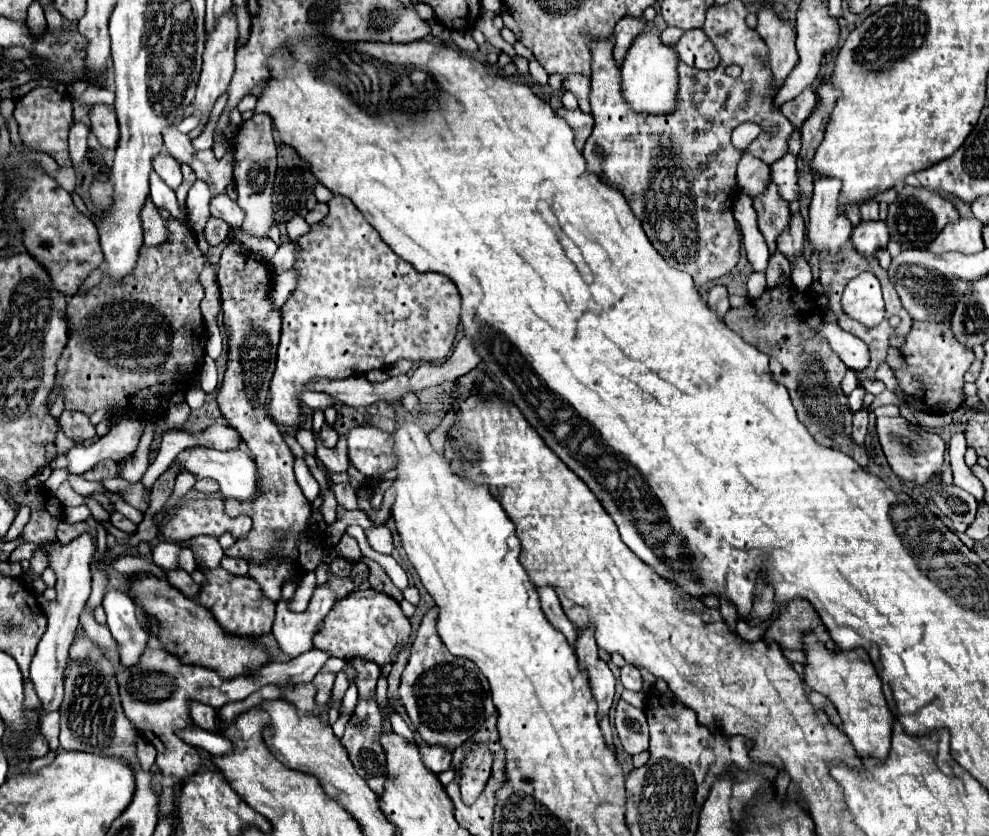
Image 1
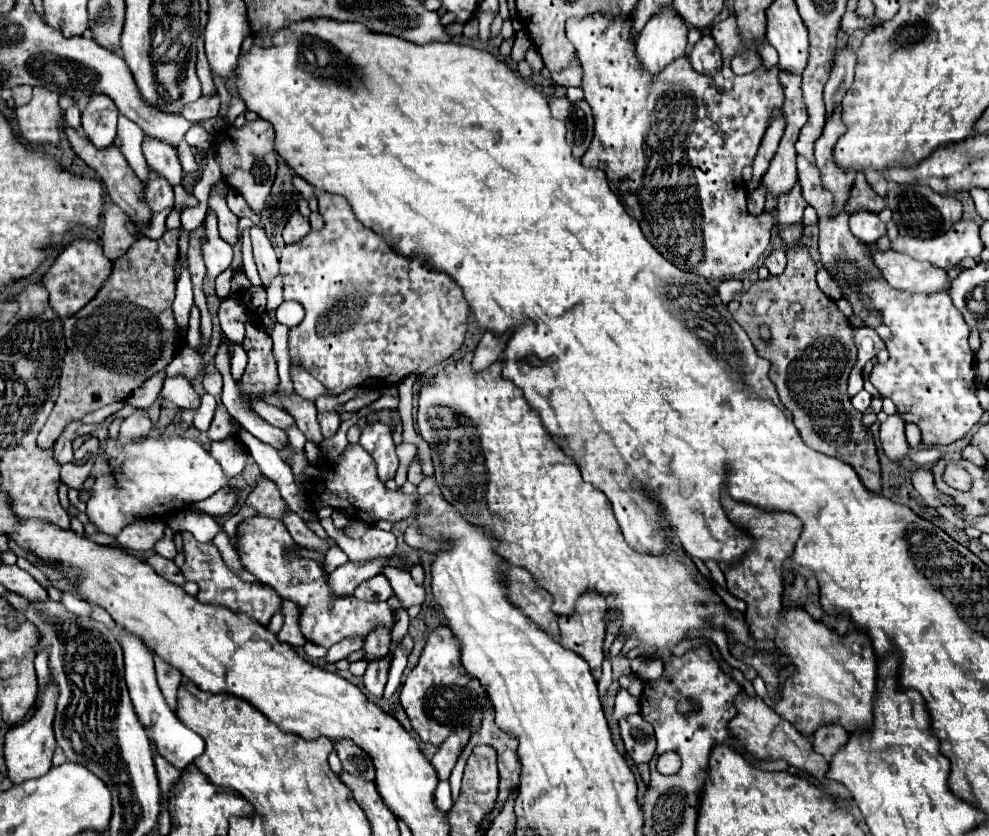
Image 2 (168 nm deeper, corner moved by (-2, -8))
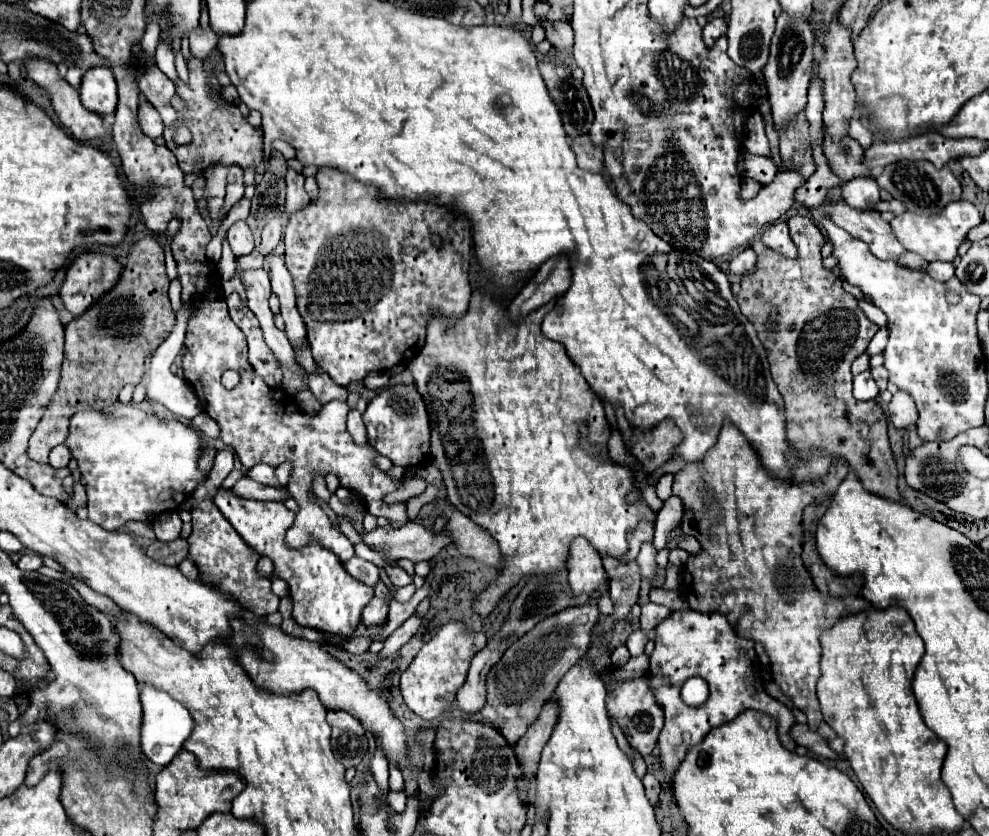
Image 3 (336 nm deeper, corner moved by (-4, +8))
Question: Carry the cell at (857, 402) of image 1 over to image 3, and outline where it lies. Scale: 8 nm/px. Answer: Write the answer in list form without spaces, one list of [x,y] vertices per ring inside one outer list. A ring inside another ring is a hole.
[[[868,370],[854,376],[854,396],[856,396],[856,400],[872,400],[878,394],[880,394],[878,386],[876,386],[876,382],[874,382],[874,378]]]

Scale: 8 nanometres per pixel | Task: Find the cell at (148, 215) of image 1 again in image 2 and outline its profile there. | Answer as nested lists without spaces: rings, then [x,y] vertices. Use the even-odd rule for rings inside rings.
[[[66,126],[66,136],[68,136],[70,146],[74,148],[74,152],[76,152],[90,168],[96,170],[96,174],[98,174],[98,178],[104,182],[104,188],[106,188],[108,196],[112,198],[112,202],[118,204],[118,206],[130,216],[130,220],[134,222],[134,226],[140,228],[140,226],[150,224],[152,212],[150,212],[150,206],[146,206],[146,200],[144,200],[144,184],[138,180],[138,176],[134,174],[134,170],[128,166],[126,158],[124,158],[122,152],[118,150],[118,146],[112,144],[112,146],[100,150],[100,148],[96,148],[88,138],[80,136],[78,132],[70,130],[68,126]]]

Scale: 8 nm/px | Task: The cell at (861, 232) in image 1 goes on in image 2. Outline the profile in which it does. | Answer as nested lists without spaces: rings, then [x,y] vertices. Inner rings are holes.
[[[858,210],[850,214],[850,232],[864,244],[876,244],[876,240],[886,234],[886,226],[874,212]]]

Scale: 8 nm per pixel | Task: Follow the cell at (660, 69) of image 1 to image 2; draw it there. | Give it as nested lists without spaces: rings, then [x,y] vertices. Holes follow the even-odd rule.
[[[664,8],[652,16],[636,38],[636,58],[642,62],[642,68],[654,78],[662,68],[686,56],[686,34],[688,28],[680,16],[676,16],[674,8]]]

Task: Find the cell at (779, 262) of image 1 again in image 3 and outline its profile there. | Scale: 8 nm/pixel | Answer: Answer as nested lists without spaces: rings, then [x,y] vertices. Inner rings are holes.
[[[784,220],[772,224],[770,228],[764,230],[762,242],[764,242],[764,246],[768,246],[768,248],[772,248],[788,258],[796,256],[796,246],[792,246],[792,240],[788,236],[788,224]]]

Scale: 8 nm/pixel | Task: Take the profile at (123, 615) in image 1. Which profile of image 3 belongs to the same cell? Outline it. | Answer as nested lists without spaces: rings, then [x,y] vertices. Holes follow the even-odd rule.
[[[142,684],[140,686],[140,700],[142,700],[140,748],[142,748],[144,756],[150,762],[154,762],[158,766],[166,766],[166,764],[172,762],[172,758],[178,754],[178,750],[186,742],[186,738],[190,736],[190,732],[194,728],[194,720],[192,720],[192,716],[188,714],[188,710],[180,702],[172,700],[164,692],[158,692],[150,684]]]

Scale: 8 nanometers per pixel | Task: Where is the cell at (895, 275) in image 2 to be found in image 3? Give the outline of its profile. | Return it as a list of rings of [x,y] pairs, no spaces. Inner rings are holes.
[[[824,200],[820,204],[824,208],[826,216],[832,216],[832,222],[850,232],[854,238],[860,238],[868,244],[870,252],[880,260],[898,260],[898,256],[904,252],[900,242],[894,238],[890,224],[880,218],[880,212],[860,212],[860,208],[852,208],[844,204],[844,200]]]

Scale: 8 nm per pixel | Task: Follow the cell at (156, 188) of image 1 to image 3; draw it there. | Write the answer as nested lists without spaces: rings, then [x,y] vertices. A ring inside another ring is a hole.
[[[182,304],[182,310],[176,314],[176,326],[174,326],[172,334],[170,334],[168,340],[156,350],[156,354],[154,354],[154,358],[152,358],[152,364],[150,364],[150,370],[148,370],[148,374],[142,376],[142,382],[144,382],[146,390],[148,390],[146,400],[150,400],[150,402],[160,402],[160,404],[164,404],[172,414],[176,414],[176,416],[180,416],[180,418],[188,418],[188,420],[192,420],[194,416],[198,416],[198,414],[202,412],[200,402],[196,400],[194,388],[192,388],[184,378],[174,376],[174,374],[170,372],[172,362],[176,360],[180,348],[184,346],[184,334],[186,334],[188,318],[190,318],[190,310]]]

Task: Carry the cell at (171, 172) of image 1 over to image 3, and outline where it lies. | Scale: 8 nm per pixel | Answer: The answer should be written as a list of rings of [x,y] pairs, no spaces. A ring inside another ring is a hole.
[[[146,98],[140,100],[138,122],[140,122],[142,132],[144,132],[146,136],[150,136],[150,138],[158,138],[158,136],[162,136],[162,132],[164,132],[164,124],[162,124],[162,118],[160,118],[158,110],[156,110]]]

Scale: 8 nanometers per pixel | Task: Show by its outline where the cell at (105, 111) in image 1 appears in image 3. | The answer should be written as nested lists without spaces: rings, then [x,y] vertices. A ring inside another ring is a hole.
[[[90,68],[80,84],[82,104],[96,114],[110,114],[116,110],[118,94],[116,80],[110,68]]]

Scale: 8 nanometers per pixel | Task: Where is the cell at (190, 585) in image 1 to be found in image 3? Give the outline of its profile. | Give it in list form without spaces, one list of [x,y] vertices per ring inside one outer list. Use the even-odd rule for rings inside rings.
[[[176,538],[174,542],[152,542],[152,546],[148,546],[146,554],[162,564],[168,566],[178,566],[186,556],[188,556],[188,542],[184,538]]]

